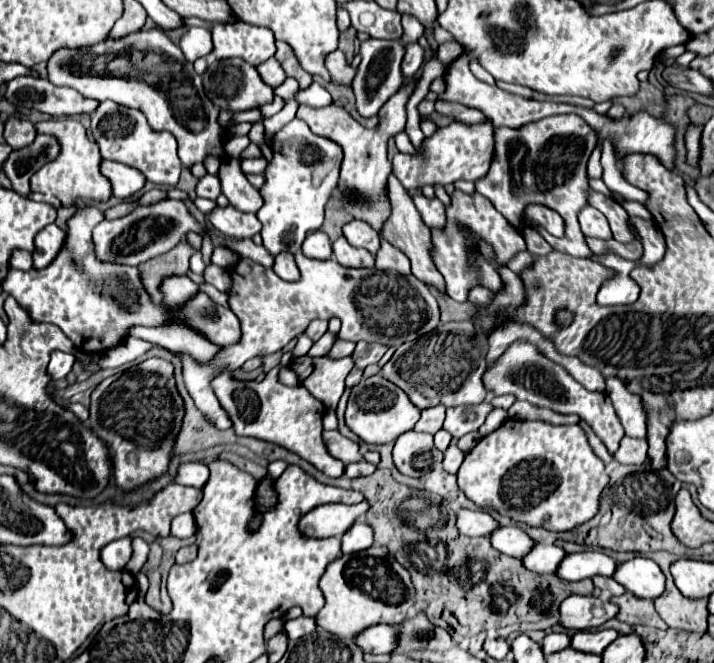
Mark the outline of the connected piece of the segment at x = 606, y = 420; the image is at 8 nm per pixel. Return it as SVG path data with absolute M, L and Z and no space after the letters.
M527 342L511 344L507 348L507 352L497 360L497 364L483 374L483 382L485 382L487 390L493 392L495 396L511 394L517 400L527 400L533 406L549 408L549 410L559 412L559 414L577 414L579 418L583 418L595 430L595 434L607 446L611 456L617 452L619 442L625 436L623 426L621 426L607 394L585 390L579 382L575 382L565 372L563 366L547 360L543 354L539 354L535 350L535 346L531 346Z

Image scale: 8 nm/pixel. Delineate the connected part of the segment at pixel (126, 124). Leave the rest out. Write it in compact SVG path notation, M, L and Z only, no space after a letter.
M105 100L91 114L91 132L105 160L117 160L117 162L129 164L141 170L145 178L155 184L175 186L179 182L181 162L177 158L177 142L173 134L151 130L143 112L127 108L127 106L119 106L117 102L111 102L111 100Z

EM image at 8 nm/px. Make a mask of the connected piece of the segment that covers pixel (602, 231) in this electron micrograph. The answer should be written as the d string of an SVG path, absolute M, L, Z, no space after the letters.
M585 206L579 212L579 224L581 232L589 238L601 238L601 240L611 240L611 230L607 218L593 206Z

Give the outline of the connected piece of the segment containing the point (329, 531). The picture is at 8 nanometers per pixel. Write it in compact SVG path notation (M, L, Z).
M363 500L359 504L325 504L317 506L307 512L301 522L299 530L313 538L329 538L329 536L343 536L357 518L361 518L369 510L369 502Z

